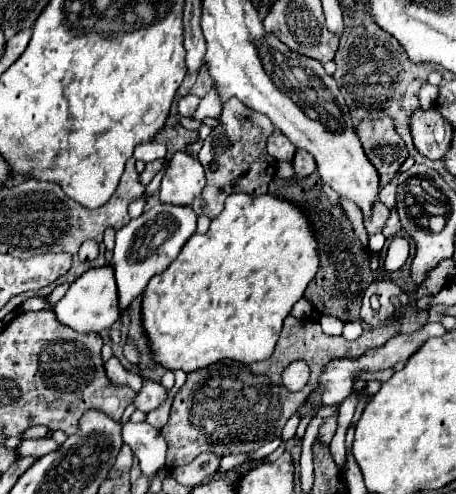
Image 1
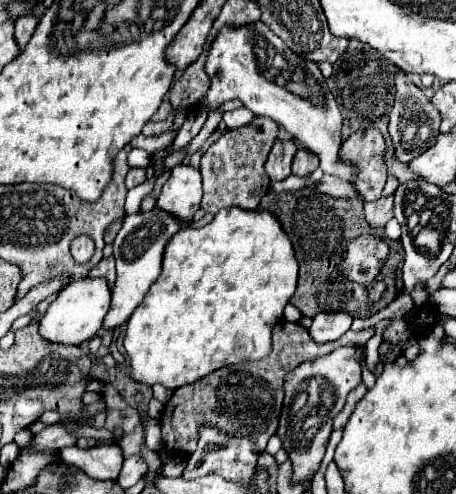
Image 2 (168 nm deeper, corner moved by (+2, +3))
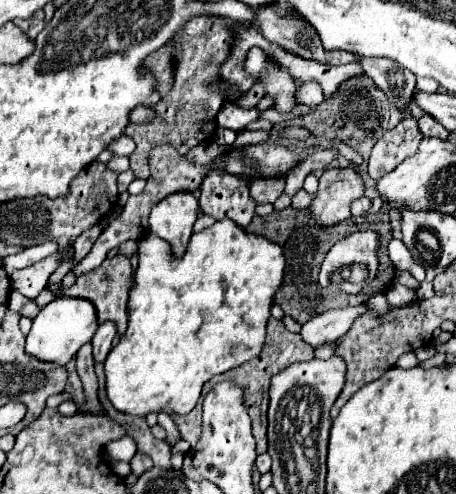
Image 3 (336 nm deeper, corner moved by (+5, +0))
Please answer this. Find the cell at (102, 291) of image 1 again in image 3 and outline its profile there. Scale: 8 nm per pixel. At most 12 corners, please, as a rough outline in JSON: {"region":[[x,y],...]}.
{"region":[[56,298],[34,318],[26,352],[66,366],[94,336],[96,310]]}

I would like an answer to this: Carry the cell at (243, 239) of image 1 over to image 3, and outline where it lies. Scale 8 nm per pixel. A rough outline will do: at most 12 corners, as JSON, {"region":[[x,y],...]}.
{"region":[[232,220],[140,240],[118,412],[188,414],[260,354],[286,260]]}

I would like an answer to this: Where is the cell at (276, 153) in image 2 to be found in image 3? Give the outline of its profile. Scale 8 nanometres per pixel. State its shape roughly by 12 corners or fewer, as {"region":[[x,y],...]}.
{"region":[[254,180],[250,196],[256,204],[274,204],[284,180]]}

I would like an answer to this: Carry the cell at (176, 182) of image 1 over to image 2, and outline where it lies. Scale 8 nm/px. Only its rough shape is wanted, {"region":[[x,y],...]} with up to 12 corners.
{"region":[[175,165],[157,207],[191,221],[201,203],[201,173]]}

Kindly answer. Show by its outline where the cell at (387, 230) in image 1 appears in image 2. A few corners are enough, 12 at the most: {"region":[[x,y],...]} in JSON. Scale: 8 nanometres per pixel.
{"region":[[393,197],[365,203],[365,217],[373,229],[393,219]]}

